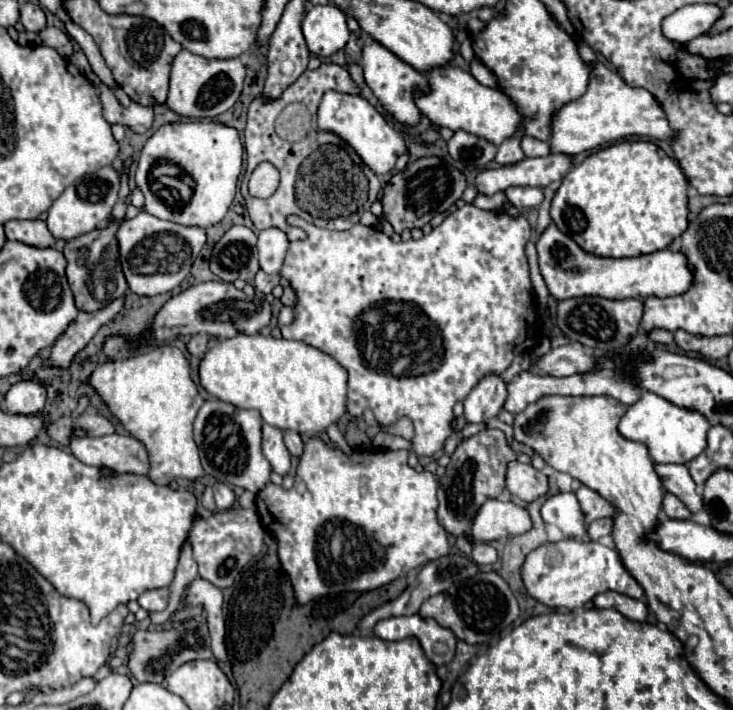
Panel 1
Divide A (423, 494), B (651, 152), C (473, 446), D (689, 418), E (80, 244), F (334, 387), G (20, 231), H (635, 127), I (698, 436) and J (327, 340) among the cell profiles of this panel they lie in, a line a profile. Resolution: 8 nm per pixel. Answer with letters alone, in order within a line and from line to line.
A
B
C
D I
E
F
G
H
J

